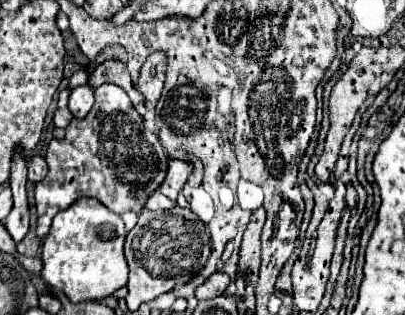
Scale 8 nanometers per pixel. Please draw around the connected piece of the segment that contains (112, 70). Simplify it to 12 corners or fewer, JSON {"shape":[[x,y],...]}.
{"shape":[[105,61],[89,75],[89,85],[115,83],[135,107],[145,103],[121,61]]}

